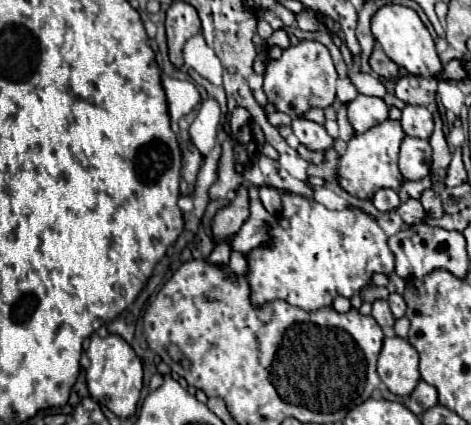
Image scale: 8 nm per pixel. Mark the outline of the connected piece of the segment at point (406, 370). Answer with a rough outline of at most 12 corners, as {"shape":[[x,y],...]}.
{"shape":[[384,339],[378,375],[390,393],[408,397],[420,381],[418,351]]}

